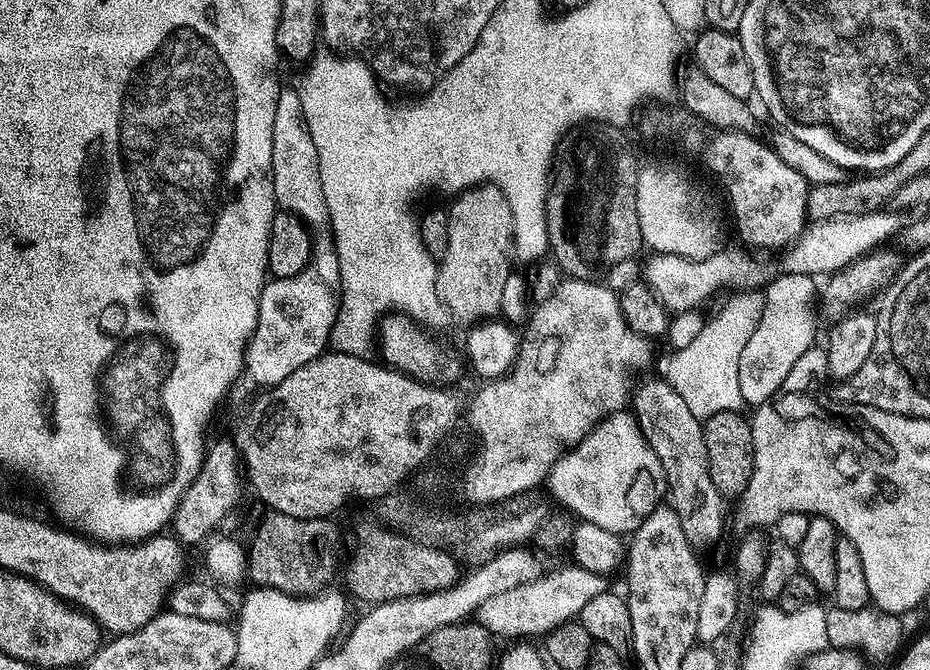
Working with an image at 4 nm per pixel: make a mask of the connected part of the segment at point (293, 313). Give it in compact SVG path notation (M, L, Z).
M317 243L312 259L298 274L267 281L260 295L258 322L244 352L244 368L260 386L271 386L290 378L294 370L310 363L325 351L331 330L340 313L338 254L331 243Z

